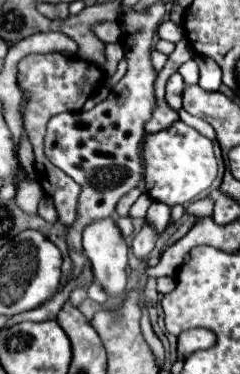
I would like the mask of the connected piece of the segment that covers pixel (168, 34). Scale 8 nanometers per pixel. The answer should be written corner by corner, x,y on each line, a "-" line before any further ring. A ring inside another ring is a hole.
167,19
167,21
163,21
163,23
159,25
157,35
159,35
159,39
171,41
171,43
177,43
177,41
183,39
183,31
181,31
181,27
179,27
177,23
173,23
171,19

